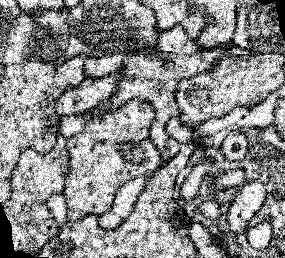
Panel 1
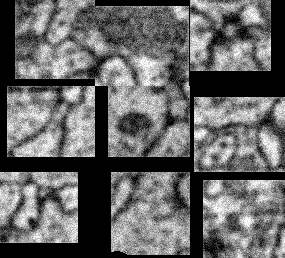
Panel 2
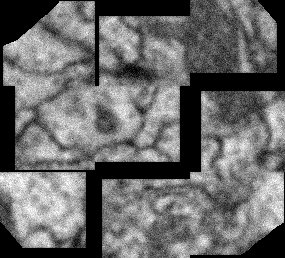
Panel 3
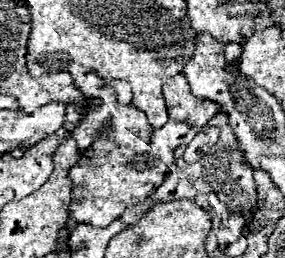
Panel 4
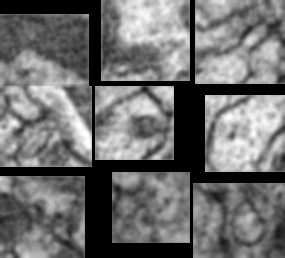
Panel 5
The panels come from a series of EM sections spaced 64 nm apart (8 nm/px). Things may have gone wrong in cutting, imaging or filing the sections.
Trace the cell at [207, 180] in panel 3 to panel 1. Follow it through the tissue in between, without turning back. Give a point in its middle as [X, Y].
[248, 73]

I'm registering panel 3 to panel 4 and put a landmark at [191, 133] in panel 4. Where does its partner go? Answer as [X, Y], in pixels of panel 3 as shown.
[175, 190]

